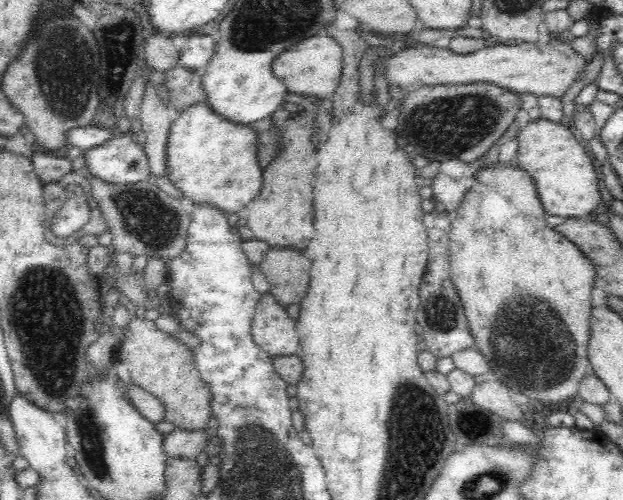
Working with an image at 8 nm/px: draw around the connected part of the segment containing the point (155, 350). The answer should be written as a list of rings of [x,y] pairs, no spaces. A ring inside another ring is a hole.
[[[124,302],[132,319],[128,322],[127,336],[120,344],[119,362],[128,368],[131,383],[158,398],[163,407],[163,420],[180,430],[202,430],[210,420],[209,389],[200,380],[193,367],[190,348],[160,331],[154,321],[135,314],[136,306]]]

